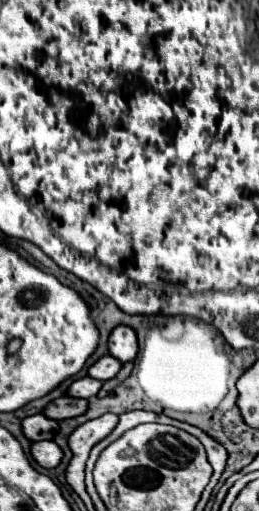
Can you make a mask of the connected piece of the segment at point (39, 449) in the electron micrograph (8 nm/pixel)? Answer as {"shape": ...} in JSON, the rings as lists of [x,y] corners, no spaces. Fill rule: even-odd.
{"shape":[[[41,440],[41,442],[33,442],[31,444],[31,456],[35,458],[35,462],[39,466],[55,468],[61,462],[63,452],[53,440]]]}

